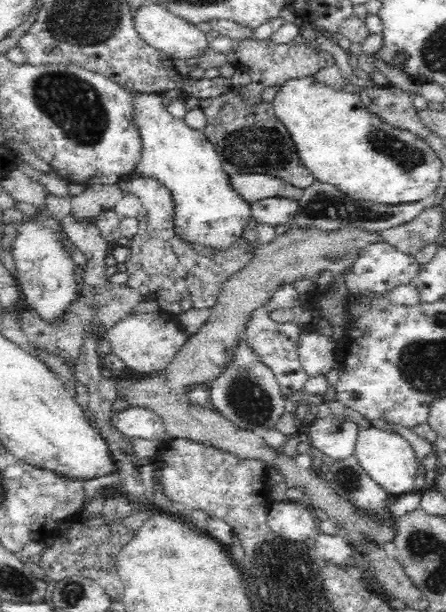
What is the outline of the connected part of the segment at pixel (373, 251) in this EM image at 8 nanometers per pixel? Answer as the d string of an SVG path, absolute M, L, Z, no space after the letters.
M379 243L362 250L359 261L344 271L344 282L346 289L353 289L354 293L361 290L386 293L415 280L419 268L411 256L403 256L394 246Z

